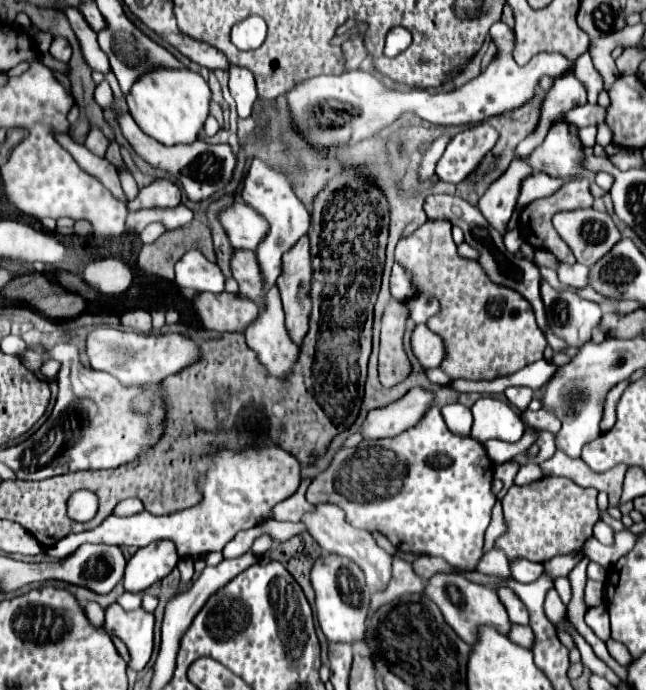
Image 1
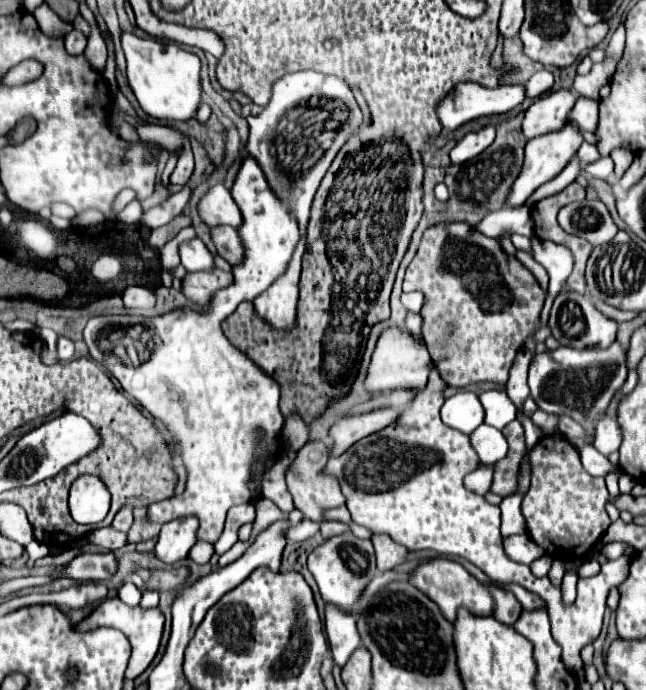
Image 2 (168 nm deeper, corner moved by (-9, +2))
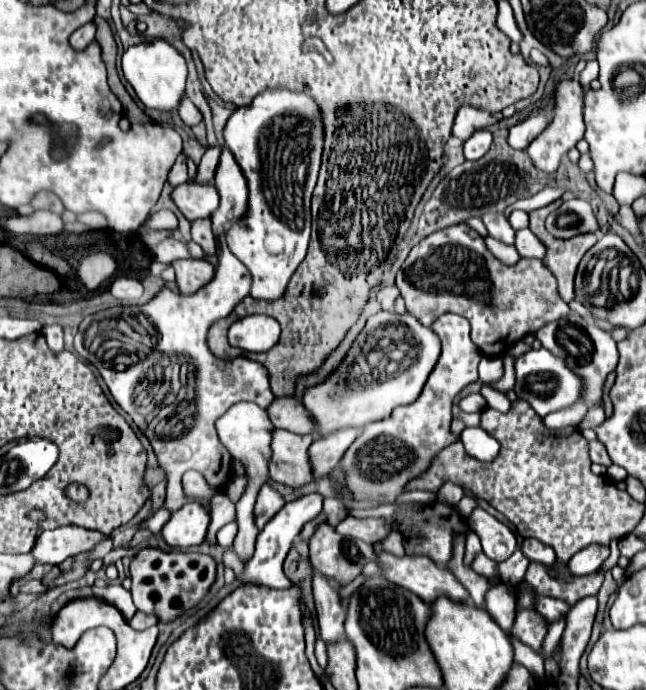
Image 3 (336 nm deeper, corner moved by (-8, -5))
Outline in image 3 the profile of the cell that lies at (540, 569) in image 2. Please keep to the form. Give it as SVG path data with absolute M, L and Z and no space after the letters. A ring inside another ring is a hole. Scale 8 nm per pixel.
M516 550L508 560L504 560L504 562L498 564L498 570L500 570L504 582L516 586L524 578L528 564L530 564L530 560L520 550Z

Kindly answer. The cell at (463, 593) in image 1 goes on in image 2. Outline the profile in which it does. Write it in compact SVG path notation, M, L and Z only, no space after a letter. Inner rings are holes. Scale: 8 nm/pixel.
M433 559L425 565L419 565L413 571L413 577L409 581L419 591L423 591L429 599L433 599L439 605L439 609L443 611L445 619L451 621L451 623L457 619L457 611L461 607L471 611L477 617L479 615L487 617L487 615L493 615L493 611L495 611L495 599L489 593L489 589L483 583L479 583L461 563L455 563L455 561L449 561L449 559Z

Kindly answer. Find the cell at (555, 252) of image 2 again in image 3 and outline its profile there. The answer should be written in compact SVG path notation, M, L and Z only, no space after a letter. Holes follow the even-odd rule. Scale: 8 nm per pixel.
M528 228L516 230L514 246L516 246L518 254L524 256L524 258L544 258L544 254L546 254L542 242Z

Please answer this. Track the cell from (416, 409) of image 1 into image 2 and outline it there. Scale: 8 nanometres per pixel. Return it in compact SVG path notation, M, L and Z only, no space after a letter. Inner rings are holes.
M379 407L379 409L367 411L367 413L355 415L355 417L339 419L329 431L329 435L335 439L335 443L333 443L333 457L345 453L359 439L363 439L363 437L367 437L371 433L377 433L377 431L397 423L399 415L401 415L401 409Z

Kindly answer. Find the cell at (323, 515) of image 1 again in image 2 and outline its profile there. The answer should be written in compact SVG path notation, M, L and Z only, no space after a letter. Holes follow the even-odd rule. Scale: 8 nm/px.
M313 441L313 443L307 443L297 453L297 459L293 461L293 465L287 471L287 485L289 485L289 491L293 495L295 509L299 509L307 519L311 519L315 523L325 521L325 511L327 509L335 509L337 505L345 503L345 497L339 489L337 479L329 477L329 475L323 475L325 463L327 463L327 449L325 449L323 441Z

